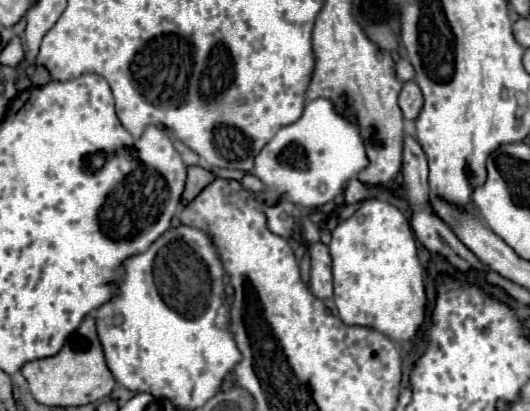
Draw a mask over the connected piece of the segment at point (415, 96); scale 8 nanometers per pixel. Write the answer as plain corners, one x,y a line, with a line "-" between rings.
414,80
406,82
400,92
400,108
406,120
414,120
422,110
422,92

